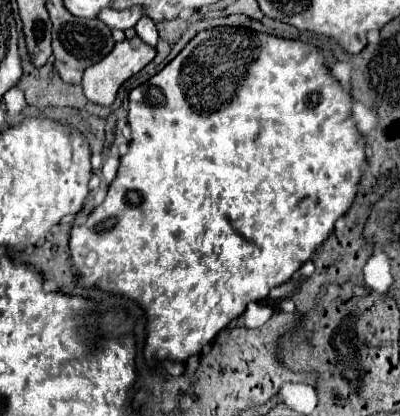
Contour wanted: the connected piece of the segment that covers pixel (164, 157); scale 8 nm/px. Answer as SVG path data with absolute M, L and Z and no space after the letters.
M217 26L199 32L159 74L129 94L129 126L131 142L129 152L121 158L119 172L109 186L105 200L93 210L85 224L71 228L71 258L81 264L81 286L97 286L107 292L123 294L137 300L147 312L147 360L175 360L185 362L189 356L199 354L215 334L219 334L231 320L239 318L249 302L267 298L271 288L291 280L291 276L313 256L313 252L333 232L333 224L343 216L357 194L357 184L363 176L361 166L367 162L365 140L353 120L353 94L351 88L341 84L327 66L321 48L301 42L279 38L265 32L253 32L243 26Z

